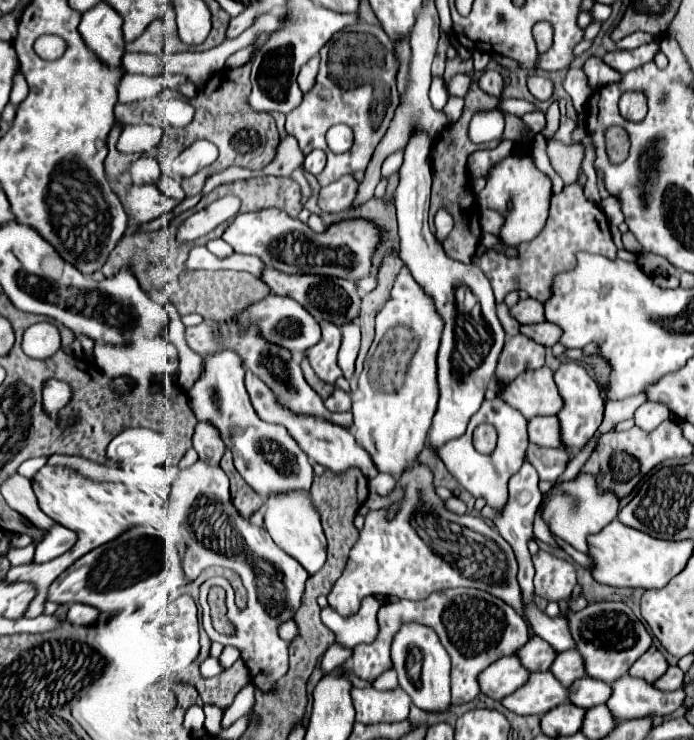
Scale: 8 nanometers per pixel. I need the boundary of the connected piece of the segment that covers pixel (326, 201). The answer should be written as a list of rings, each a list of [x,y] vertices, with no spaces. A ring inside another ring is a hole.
[[[344,175],[336,183],[330,183],[328,187],[322,187],[318,205],[324,211],[336,213],[336,211],[342,211],[348,205],[352,205],[356,193],[358,193],[358,181],[352,175]]]

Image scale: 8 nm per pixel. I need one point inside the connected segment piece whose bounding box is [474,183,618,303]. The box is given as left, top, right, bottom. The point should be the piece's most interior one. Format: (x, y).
(575, 224)

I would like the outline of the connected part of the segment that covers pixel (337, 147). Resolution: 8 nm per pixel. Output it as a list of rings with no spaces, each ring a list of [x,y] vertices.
[[[336,125],[328,131],[326,135],[326,141],[328,141],[328,147],[334,151],[334,153],[344,153],[348,151],[353,145],[353,132],[347,125]]]

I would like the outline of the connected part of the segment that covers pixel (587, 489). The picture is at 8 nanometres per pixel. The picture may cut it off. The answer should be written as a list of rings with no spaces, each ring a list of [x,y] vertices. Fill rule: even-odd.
[[[578,473],[570,481],[552,483],[552,487],[542,497],[542,519],[548,525],[548,529],[572,545],[576,551],[588,555],[588,535],[598,533],[602,527],[606,527],[610,521],[616,519],[620,509],[620,497],[614,495],[610,489],[600,489],[598,481],[590,473]]]

